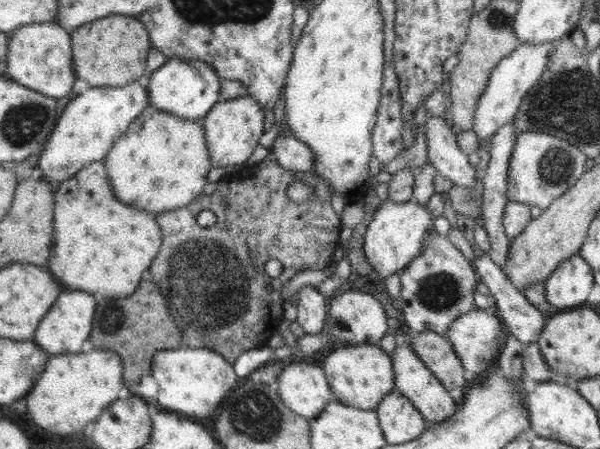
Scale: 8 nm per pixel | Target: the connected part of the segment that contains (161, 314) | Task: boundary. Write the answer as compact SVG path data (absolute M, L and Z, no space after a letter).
M144 278L130 296L121 299L98 298L90 340L94 349L114 351L120 355L123 379L134 388L143 375L150 373L155 352L181 345L181 331L169 317L165 297L157 291L157 285L151 283L151 279L147 281Z

